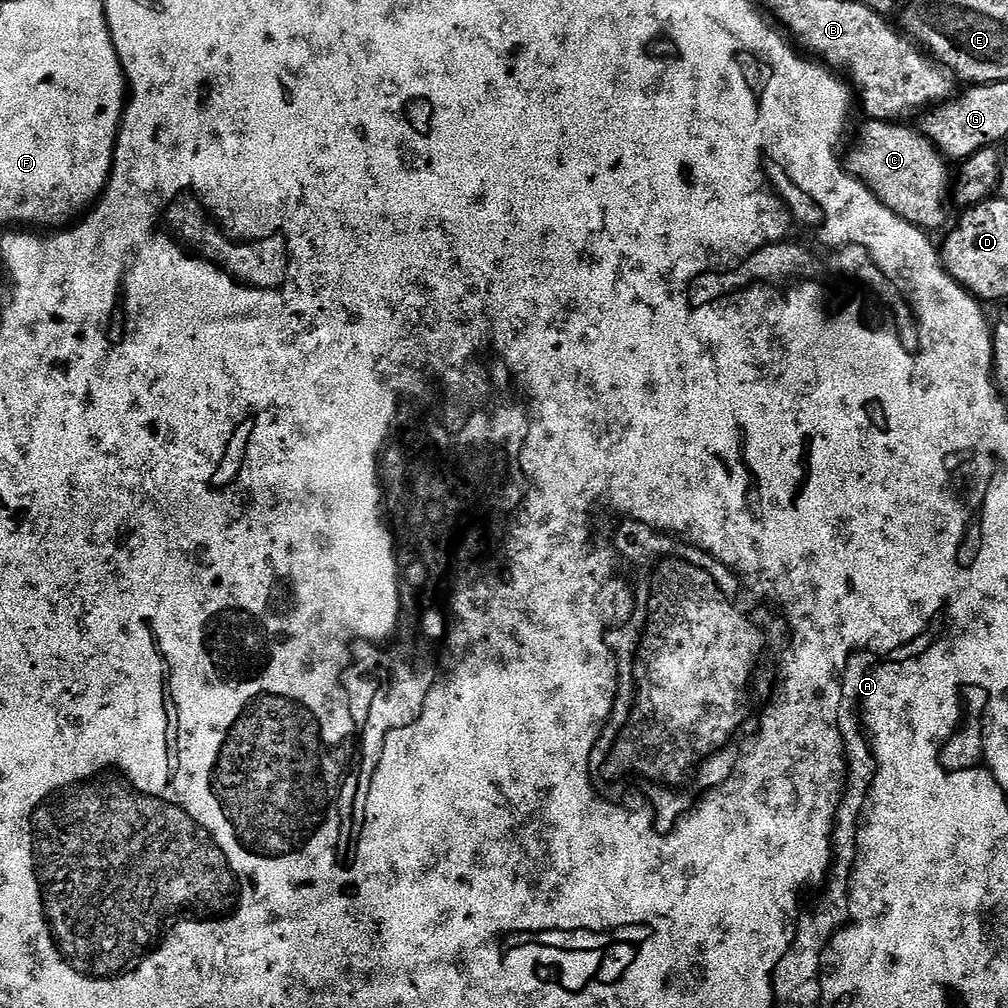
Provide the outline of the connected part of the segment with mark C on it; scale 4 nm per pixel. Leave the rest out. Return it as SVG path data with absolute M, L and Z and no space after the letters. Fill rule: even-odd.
M868 120L864 122L864 125L860 128L860 137L856 140L856 145L852 148L852 153L849 154L848 160L846 156L846 167L853 176L857 176L860 181L872 189L872 193L882 201L883 204L890 210L894 210L894 214L898 214L898 218L902 218L906 222L911 224L917 224L922 229L933 230L932 228L941 228L941 230L947 229L950 224L948 220L948 208L947 204L950 204L950 180L948 184L948 167L950 167L949 161L938 151L932 143L925 138L924 133L917 130L915 127L907 128L907 123L904 122L889 122L887 120Z

